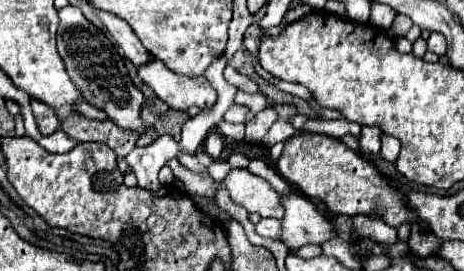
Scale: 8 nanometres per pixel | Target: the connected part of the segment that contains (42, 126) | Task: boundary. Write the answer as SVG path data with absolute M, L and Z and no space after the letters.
M31 99L31 109L37 121L37 127L43 135L51 135L59 129L59 119L55 115L55 111L51 107L47 107L45 103L39 103L37 99Z

